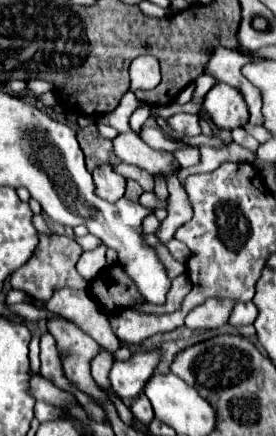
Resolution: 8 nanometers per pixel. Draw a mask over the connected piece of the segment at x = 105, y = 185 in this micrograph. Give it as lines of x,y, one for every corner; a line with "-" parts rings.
110,164
100,166
92,172
94,178
94,192
96,196
100,196
106,202
116,202
118,198
124,196
124,186
126,186
126,178
122,178
120,174
116,174
112,170

